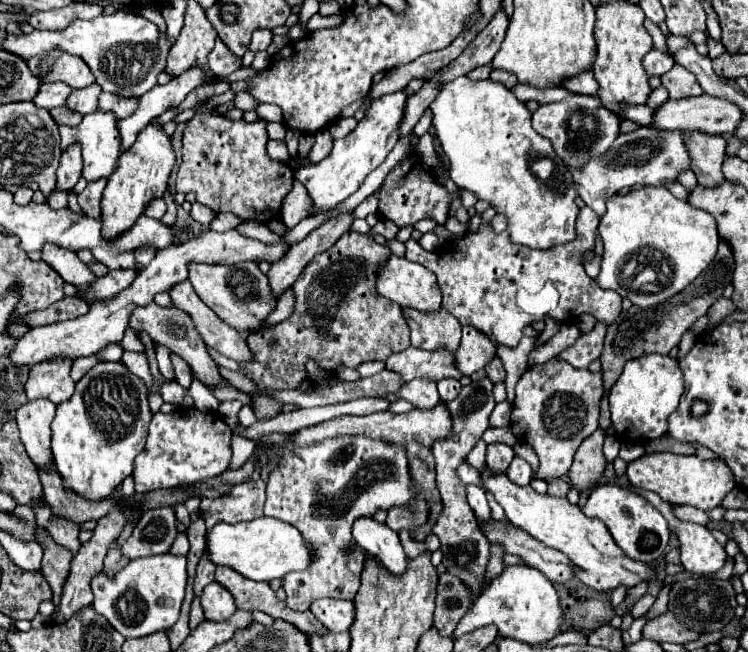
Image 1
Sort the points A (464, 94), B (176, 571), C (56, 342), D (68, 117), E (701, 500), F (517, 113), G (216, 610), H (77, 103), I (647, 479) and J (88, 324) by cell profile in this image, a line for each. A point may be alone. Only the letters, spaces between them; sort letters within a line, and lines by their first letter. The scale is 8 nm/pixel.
A F
B
C J
D
E I
G
H

